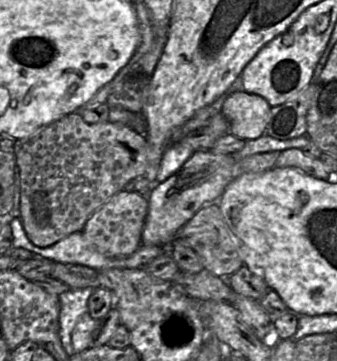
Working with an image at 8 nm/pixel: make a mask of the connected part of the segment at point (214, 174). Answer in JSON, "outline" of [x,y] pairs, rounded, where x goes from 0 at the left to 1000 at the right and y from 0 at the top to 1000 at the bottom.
{"outline":[[[582,416],[531,474],[478,507],[463,507],[439,543],[439,590],[430,607],[418,679],[504,687],[522,645],[602,573],[635,565],[668,521],[721,482],[772,479],[816,463],[831,421],[769,424],[724,440],[697,440],[685,427],[635,427],[623,416]]]}

